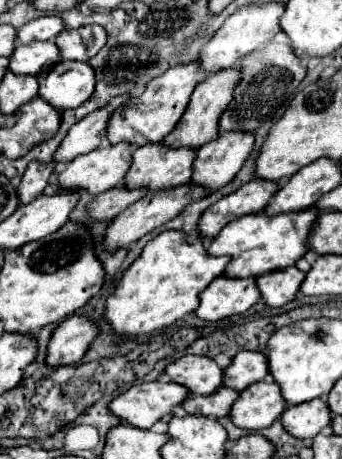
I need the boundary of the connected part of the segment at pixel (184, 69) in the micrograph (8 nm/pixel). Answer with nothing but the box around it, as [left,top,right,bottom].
[107,61,205,145]

